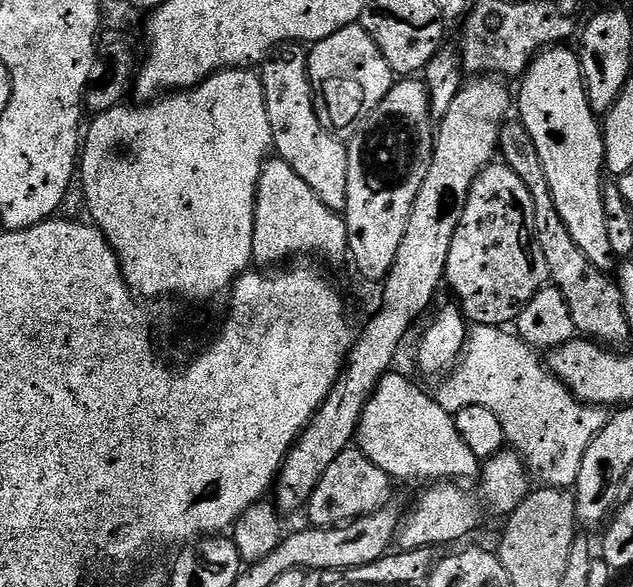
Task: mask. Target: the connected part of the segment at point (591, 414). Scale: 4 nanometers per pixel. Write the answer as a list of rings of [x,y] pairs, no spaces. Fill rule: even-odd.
[[[477,324],[469,331],[468,343],[465,344],[456,367],[439,381],[440,389],[434,392],[434,399],[440,403],[442,410],[453,414],[470,407],[482,407],[494,414],[494,418],[502,422],[505,441],[520,457],[525,469],[535,479],[537,476],[541,485],[568,490],[575,485],[578,470],[582,470],[582,458],[590,442],[594,442],[597,434],[608,424],[610,412],[607,407],[577,400],[572,392],[548,371],[545,361],[536,356],[539,355],[534,349],[511,331],[503,327]]]

